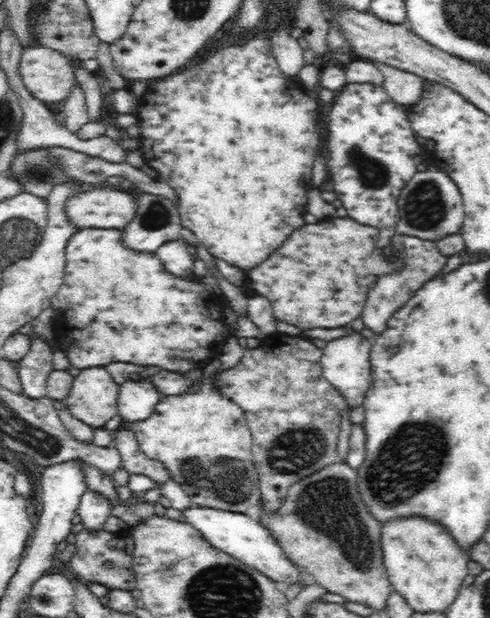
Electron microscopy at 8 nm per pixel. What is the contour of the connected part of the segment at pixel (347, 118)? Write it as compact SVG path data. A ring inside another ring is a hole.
M349 83L335 92L333 105L327 111L327 167L333 181L333 191L342 201L342 214L376 228L379 232L396 231L399 223L398 197L405 183L417 173L417 166L428 162L426 153L412 131L404 105L393 102L387 91L371 83Z

